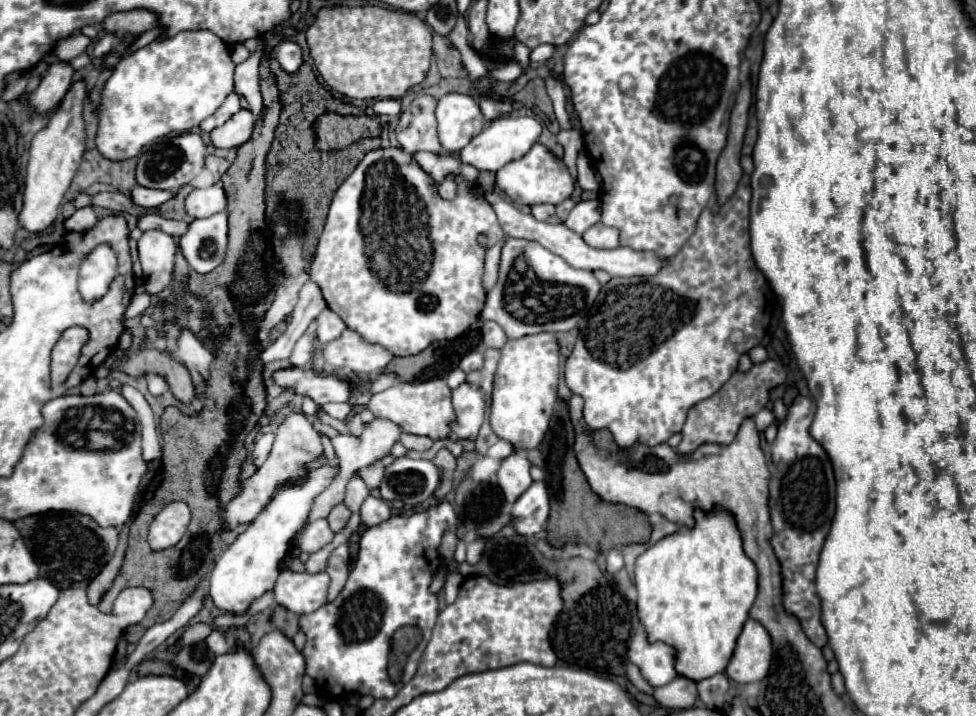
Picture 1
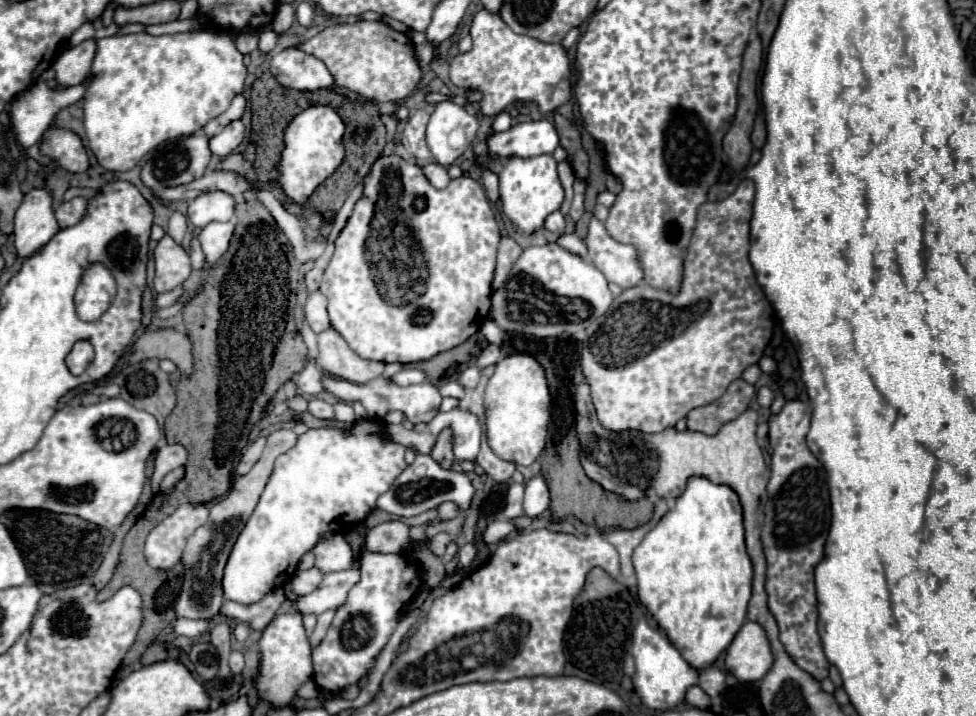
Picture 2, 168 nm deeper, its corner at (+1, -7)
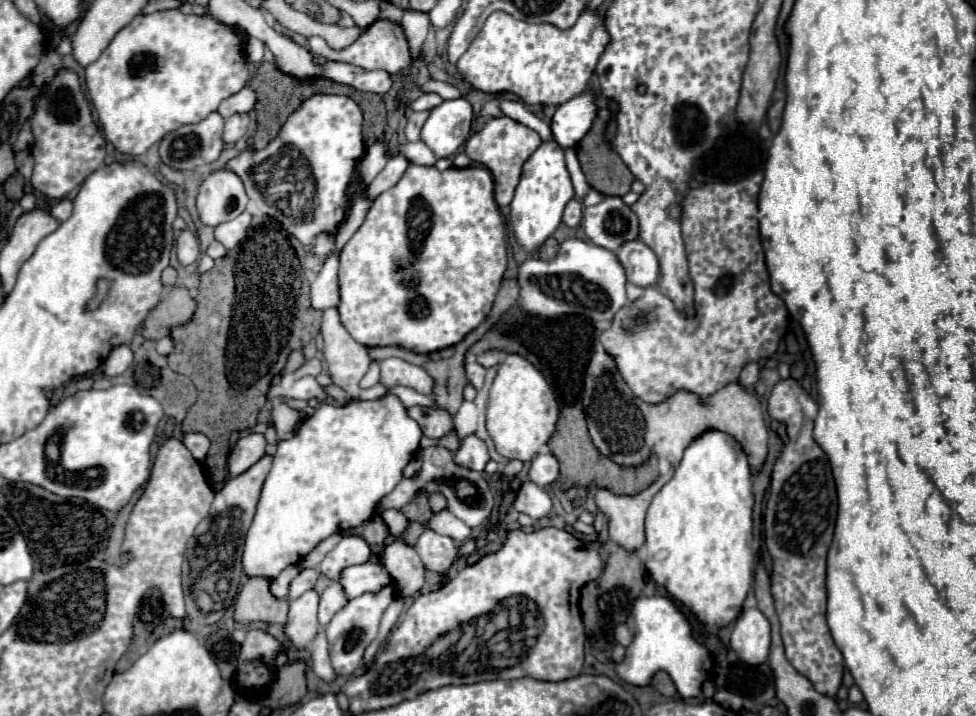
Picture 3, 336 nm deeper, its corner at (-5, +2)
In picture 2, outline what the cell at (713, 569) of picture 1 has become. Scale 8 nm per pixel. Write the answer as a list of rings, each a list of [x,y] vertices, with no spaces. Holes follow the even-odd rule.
[[[702,476],[688,478],[684,492],[642,538],[632,560],[638,576],[640,602],[650,610],[690,666],[698,670],[712,666],[726,646],[730,646],[742,622],[746,622],[746,608],[752,594],[752,562],[744,546],[742,506],[736,492],[726,484],[714,484]]]

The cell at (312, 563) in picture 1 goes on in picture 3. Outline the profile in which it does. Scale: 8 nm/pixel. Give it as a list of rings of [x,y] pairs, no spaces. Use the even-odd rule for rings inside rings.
[[[302,569],[298,573],[298,577],[290,583],[290,599],[300,597],[308,589],[314,589],[316,583],[318,583],[318,579],[320,579],[320,573],[316,569]]]

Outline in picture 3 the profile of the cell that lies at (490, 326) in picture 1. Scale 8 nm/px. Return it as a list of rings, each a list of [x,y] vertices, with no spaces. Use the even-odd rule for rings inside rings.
[[[492,349],[492,351],[486,351],[486,353],[478,355],[476,359],[478,359],[478,363],[480,363],[480,365],[484,365],[484,367],[488,369],[488,367],[492,367],[492,365],[498,365],[498,363],[500,363],[500,351]]]

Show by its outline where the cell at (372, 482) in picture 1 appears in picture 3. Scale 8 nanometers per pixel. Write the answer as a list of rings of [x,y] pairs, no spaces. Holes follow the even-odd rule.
[[[386,395],[378,401],[350,401],[344,407],[328,403],[320,405],[312,417],[302,421],[292,439],[278,443],[254,521],[246,533],[242,553],[244,575],[272,581],[288,565],[300,563],[300,559],[306,557],[322,539],[332,533],[358,527],[370,519],[378,501],[400,483],[402,469],[416,455],[420,437],[420,427],[408,417],[406,407],[394,395]]]

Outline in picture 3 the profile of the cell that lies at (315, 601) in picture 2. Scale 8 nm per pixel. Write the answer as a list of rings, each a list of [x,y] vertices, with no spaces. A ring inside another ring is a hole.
[[[362,563],[362,565],[352,565],[342,569],[338,583],[348,599],[358,597],[362,593],[374,593],[376,589],[382,589],[388,583],[390,575],[384,569],[384,565],[378,563]]]

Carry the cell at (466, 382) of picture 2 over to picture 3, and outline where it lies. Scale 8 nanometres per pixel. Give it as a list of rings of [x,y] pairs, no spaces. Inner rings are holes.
[[[476,361],[466,363],[466,377],[468,377],[468,381],[470,381],[476,389],[482,387],[484,375],[486,375],[486,369],[484,369],[480,363],[476,363]]]

